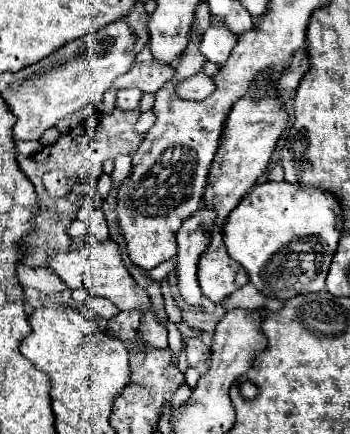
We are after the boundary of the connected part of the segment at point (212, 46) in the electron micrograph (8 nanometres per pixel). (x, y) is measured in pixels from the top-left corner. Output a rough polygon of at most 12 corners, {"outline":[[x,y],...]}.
{"outline":[[210,24],[200,40],[208,62],[222,64],[236,42],[230,30]]}

